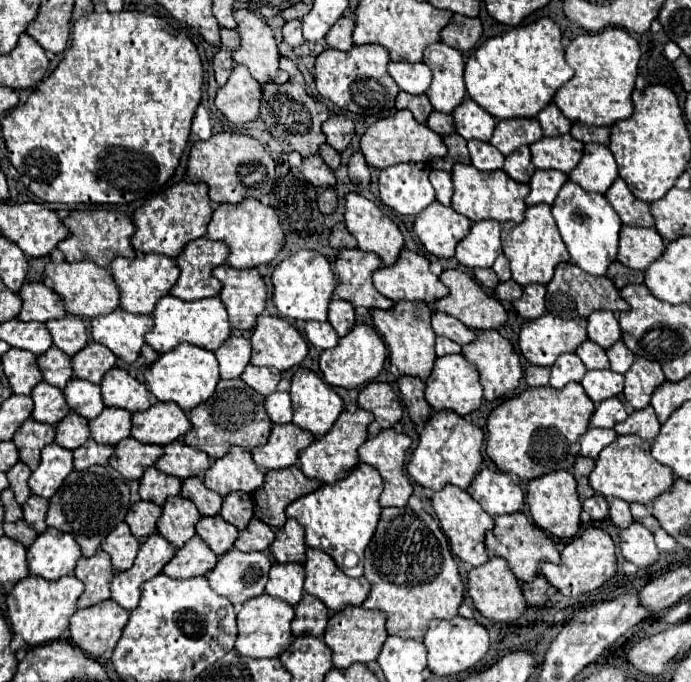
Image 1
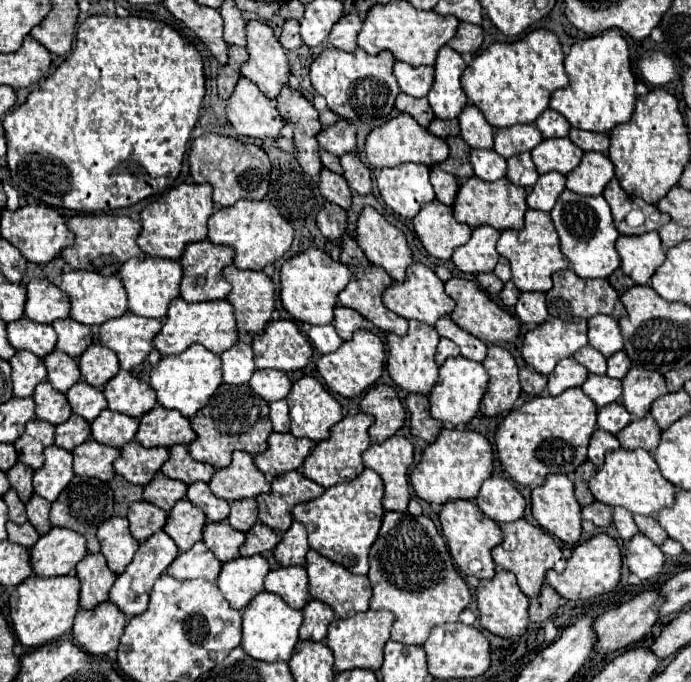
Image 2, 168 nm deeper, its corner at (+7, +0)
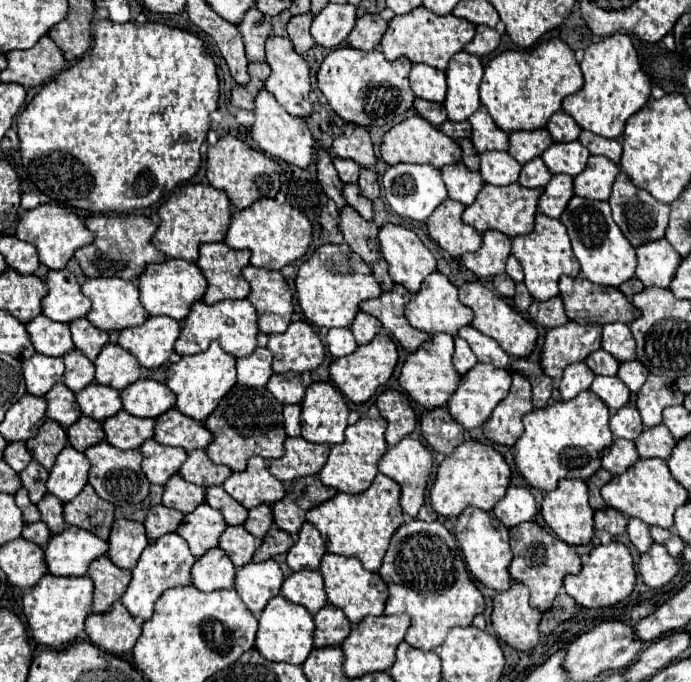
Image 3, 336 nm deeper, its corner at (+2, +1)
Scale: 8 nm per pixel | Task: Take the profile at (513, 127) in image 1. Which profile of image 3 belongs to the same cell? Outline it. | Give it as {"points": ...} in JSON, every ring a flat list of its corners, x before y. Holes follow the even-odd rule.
{"points":[[533,129,533,131,513,131,509,133,509,149,507,153,521,165,529,159,539,157,549,145,553,143,547,129]]}

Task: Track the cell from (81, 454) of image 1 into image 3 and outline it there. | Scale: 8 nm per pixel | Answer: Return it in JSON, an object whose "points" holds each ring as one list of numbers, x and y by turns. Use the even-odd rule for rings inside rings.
{"points":[[105,439,95,443,93,447,89,447,85,451,85,457,91,463,89,469,89,483,95,487,97,495,101,495,101,499,117,505,117,507,129,507,135,503,141,503,147,495,149,495,149,481,145,479,143,471,141,471,141,453,139,449,115,449,113,445,109,445]]}

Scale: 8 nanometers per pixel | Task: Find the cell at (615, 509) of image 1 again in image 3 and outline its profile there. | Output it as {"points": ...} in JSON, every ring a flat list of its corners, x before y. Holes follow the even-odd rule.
{"points":[[631,517,631,519,629,519,627,535,629,535,631,543,639,549,639,553,647,551,649,543,653,543,653,539,651,539,651,535,649,535,649,525,647,525,647,523,643,523,641,519,635,519,635,517]]}

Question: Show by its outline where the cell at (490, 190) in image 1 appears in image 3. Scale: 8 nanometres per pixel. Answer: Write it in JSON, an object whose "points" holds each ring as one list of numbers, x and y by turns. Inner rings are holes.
{"points":[[519,183,513,185,505,185,505,187,497,187,497,185,487,185,479,191,477,199,473,201,473,205,465,207,463,211,463,221,471,227,475,227,477,231,489,231,489,229,497,229,509,237,515,235,525,235,529,231,533,231,533,219,537,213,537,199,541,195,541,189,527,189]]}

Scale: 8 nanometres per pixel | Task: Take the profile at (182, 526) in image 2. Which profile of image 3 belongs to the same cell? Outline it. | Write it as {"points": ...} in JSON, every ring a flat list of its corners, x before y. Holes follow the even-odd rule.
{"points":[[201,503,195,511,185,513,175,533,181,535,189,543,191,553,199,557,205,553,205,549,217,547,217,539,221,531,225,531,225,527,227,523,223,515,217,509,209,507,207,503]]}

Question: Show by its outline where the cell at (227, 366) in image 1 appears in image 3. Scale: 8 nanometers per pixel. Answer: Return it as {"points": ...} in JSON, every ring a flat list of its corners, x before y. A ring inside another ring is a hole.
{"points":[[257,347,251,355,237,359,237,383,247,387,263,387,273,375,271,351,267,347]]}

